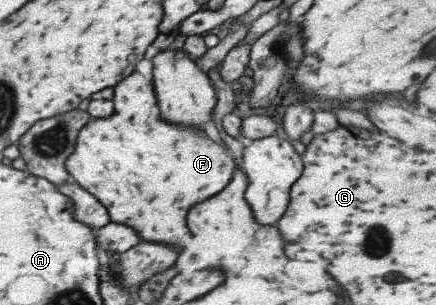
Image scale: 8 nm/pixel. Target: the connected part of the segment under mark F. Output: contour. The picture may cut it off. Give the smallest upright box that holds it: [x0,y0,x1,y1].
[66,112,238,248]

